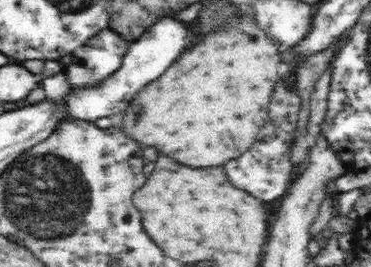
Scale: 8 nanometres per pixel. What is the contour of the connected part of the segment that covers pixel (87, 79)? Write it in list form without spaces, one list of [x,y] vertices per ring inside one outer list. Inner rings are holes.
[[[110,27],[88,39],[86,45],[73,52],[72,61],[62,69],[68,88],[78,92],[102,86],[122,67],[129,44]]]

